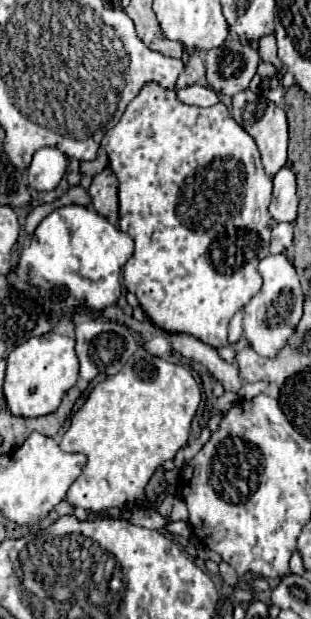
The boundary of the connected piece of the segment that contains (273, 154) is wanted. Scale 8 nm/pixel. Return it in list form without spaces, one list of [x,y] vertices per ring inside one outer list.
[[[243,90],[239,94],[233,96],[233,108],[231,114],[235,118],[235,122],[239,126],[243,126],[257,142],[259,152],[261,152],[261,162],[263,168],[269,176],[275,176],[287,162],[287,118],[285,118],[285,110],[277,104],[273,104],[271,100],[265,100],[263,96],[251,92],[251,90]]]

